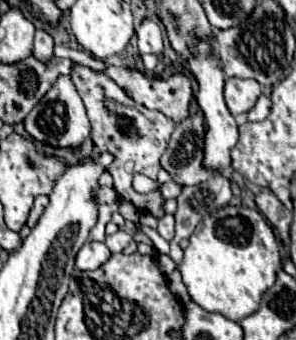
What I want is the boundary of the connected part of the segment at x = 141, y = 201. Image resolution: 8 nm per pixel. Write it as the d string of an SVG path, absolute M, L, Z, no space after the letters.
M78 64L76 70L72 72L72 82L86 106L88 120L92 126L92 142L94 142L92 158L96 160L102 152L112 154L114 162L108 166L108 172L114 178L114 188L120 194L120 198L132 202L140 212L152 214L154 218L162 218L166 214L164 212L166 198L160 194L160 188L156 188L154 192L148 192L148 194L138 194L132 188L132 176L136 172L140 172L152 180L158 178L160 156L164 154L168 140L170 140L170 132L174 130L176 124L162 114L156 114L154 120L150 122L136 108L136 102L102 72L96 72L96 70L90 70L90 68Z

